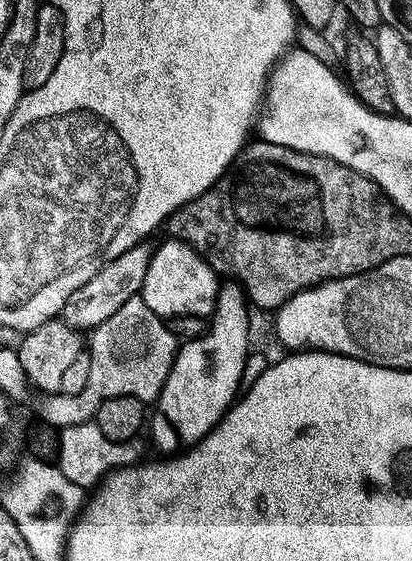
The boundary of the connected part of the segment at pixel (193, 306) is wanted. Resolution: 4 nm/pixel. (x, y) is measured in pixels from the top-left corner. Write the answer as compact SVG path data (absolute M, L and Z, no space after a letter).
M166 239L159 249L155 248L151 252L140 296L151 312L163 319L209 318L213 314L214 300L218 298L219 288L220 281L214 270L192 246L185 245L182 241Z

